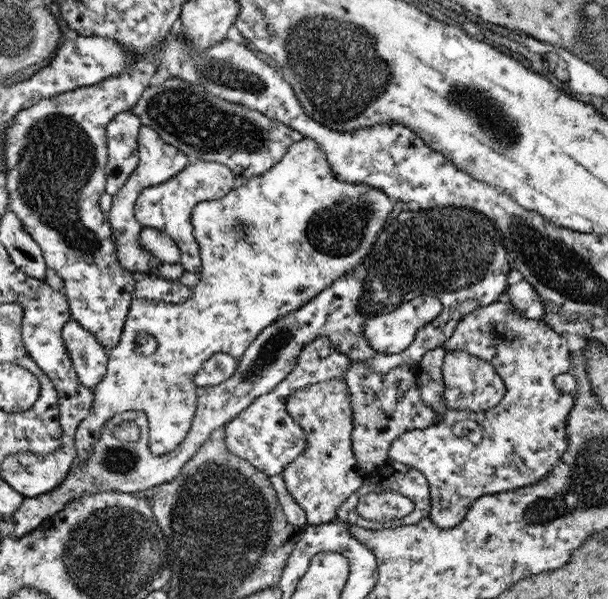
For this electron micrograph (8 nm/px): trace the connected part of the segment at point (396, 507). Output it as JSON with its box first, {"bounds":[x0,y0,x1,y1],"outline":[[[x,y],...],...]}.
{"bounds":[357,491,415,522],"outline":[[[395,491],[376,494],[370,492],[360,498],[357,513],[368,521],[383,522],[400,519],[409,515],[415,508],[411,499]]]}

